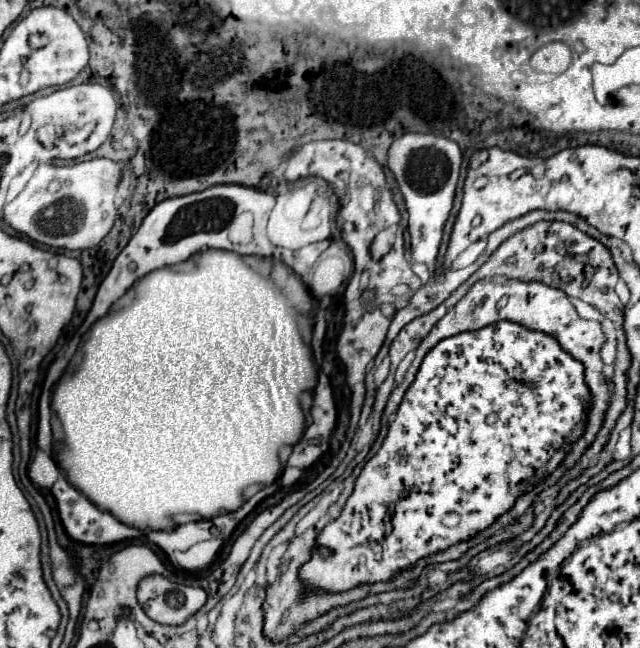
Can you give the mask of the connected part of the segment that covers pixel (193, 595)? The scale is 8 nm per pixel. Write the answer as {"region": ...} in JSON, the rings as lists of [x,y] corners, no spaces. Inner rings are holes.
{"region":[[[151,574],[139,582],[137,600],[151,620],[177,626],[205,604],[207,592],[203,588],[171,582],[161,574]]]}

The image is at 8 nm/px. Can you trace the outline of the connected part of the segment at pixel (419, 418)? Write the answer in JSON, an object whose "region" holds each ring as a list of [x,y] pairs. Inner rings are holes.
{"region":[[[501,320],[499,324],[489,324],[487,328],[481,328],[475,332],[461,332],[459,336],[449,336],[447,340],[441,340],[425,356],[415,382],[407,390],[407,394],[395,414],[395,420],[389,426],[389,432],[387,432],[387,438],[381,446],[381,450],[363,466],[359,478],[355,480],[353,494],[347,498],[339,520],[333,520],[331,524],[327,524],[327,528],[323,528],[323,532],[319,532],[319,540],[317,540],[311,560],[307,560],[307,564],[303,564],[303,568],[299,568],[299,580],[303,580],[303,584],[307,584],[307,588],[311,588],[311,584],[315,584],[315,588],[323,588],[323,592],[331,592],[331,594],[347,592],[359,584],[389,582],[399,572],[413,568],[421,558],[443,552],[443,550],[451,548],[453,544],[469,540],[475,534],[487,530],[499,516],[503,516],[505,512],[509,512],[515,506],[519,496],[531,492],[539,482],[543,482],[563,462],[565,454],[571,452],[571,446],[575,444],[575,440],[579,440],[579,436],[585,434],[585,432],[573,432],[573,430],[577,424],[587,422],[589,408],[591,408],[591,392],[585,382],[585,368],[569,352],[563,352],[563,348],[559,348],[559,342],[555,340],[555,336],[547,336],[545,332],[535,332],[535,330],[523,328],[521,324],[515,324],[509,320]],[[451,512],[457,512],[461,518],[459,526],[455,526],[455,528],[449,528],[443,524],[443,518]]]}

